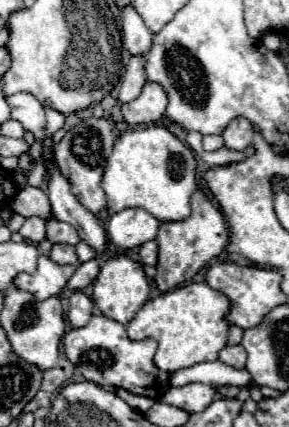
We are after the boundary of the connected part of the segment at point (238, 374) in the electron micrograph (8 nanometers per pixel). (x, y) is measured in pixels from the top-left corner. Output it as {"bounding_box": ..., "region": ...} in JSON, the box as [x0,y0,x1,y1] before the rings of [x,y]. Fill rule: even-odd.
{"bounding_box":[172,360,252,390],"region":[[[220,360],[196,364],[192,368],[184,368],[178,372],[172,372],[172,386],[184,386],[190,382],[204,382],[212,386],[214,390],[222,386],[248,386],[252,382],[252,376],[246,368],[232,368],[226,366]]]}

